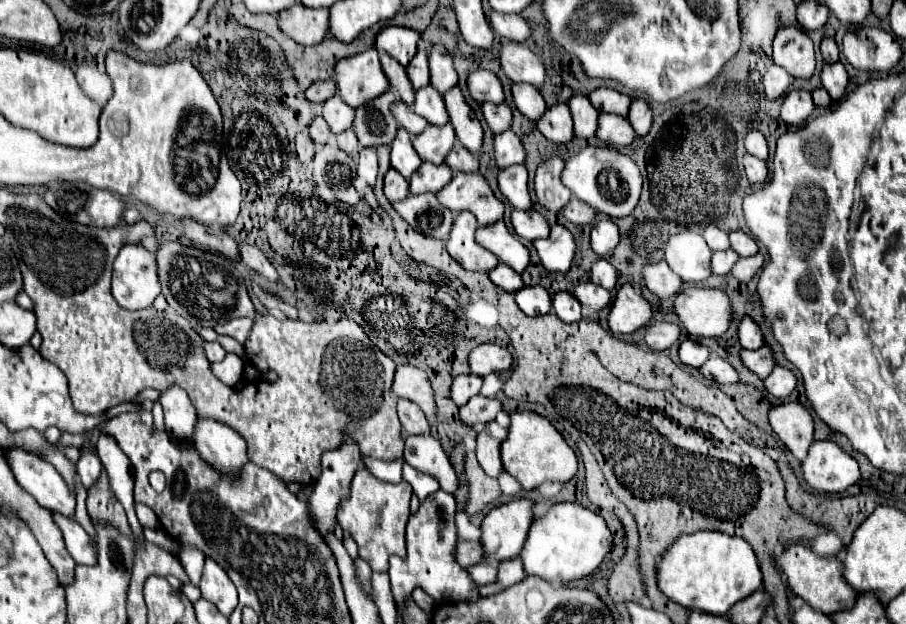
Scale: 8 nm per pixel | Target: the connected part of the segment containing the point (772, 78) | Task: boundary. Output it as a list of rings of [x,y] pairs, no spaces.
[[[772,65],[772,67],[766,71],[766,75],[764,75],[764,91],[766,91],[766,97],[768,97],[768,99],[778,99],[778,97],[782,97],[782,95],[788,91],[790,83],[792,83],[790,73],[788,73],[786,69],[778,67],[778,65]]]

